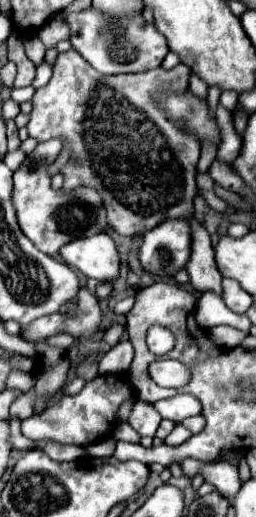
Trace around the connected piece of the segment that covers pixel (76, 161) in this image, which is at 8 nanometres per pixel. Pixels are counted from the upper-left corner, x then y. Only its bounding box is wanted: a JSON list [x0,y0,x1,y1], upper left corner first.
[26,52,222,294]

